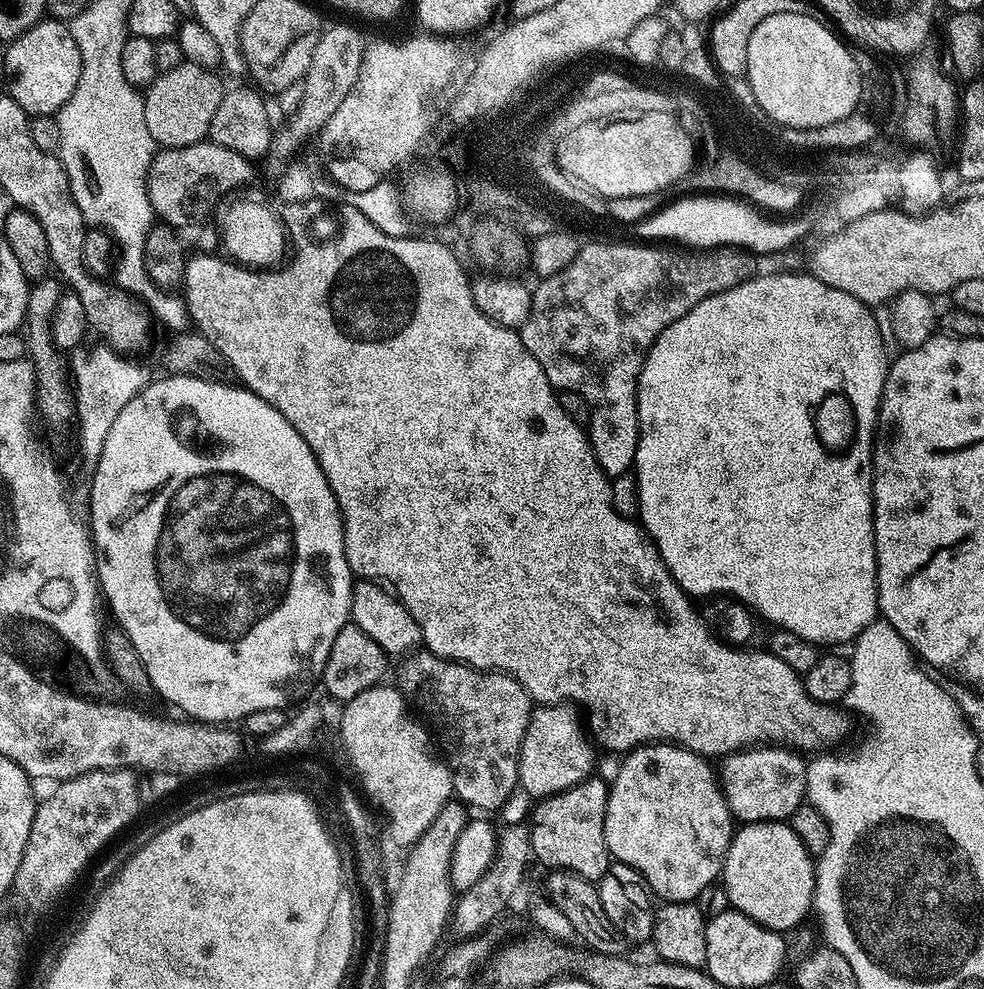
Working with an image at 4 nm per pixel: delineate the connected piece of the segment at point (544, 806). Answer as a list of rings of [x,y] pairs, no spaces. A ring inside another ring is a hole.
[[[593,774],[581,784],[570,786],[553,796],[545,796],[532,812],[530,821],[532,856],[540,859],[548,870],[573,872],[587,880],[598,882],[606,874],[610,857],[604,823],[606,822],[606,802],[609,781],[599,780]]]

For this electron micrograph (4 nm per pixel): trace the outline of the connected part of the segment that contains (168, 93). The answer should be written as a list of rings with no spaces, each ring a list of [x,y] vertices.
[[[185,62],[174,66],[174,70],[159,73],[155,82],[148,85],[143,93],[146,130],[150,130],[157,146],[161,149],[181,148],[199,144],[207,137],[210,121],[226,91],[216,75],[213,69]]]

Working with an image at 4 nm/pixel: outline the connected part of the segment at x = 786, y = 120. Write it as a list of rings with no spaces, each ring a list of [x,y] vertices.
[[[807,11],[774,14],[750,34],[748,85],[761,111],[784,129],[825,128],[855,113],[860,102],[856,56],[848,53],[849,45],[831,27],[808,15]]]

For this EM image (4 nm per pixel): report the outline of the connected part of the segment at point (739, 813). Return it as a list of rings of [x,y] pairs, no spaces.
[[[753,746],[723,757],[721,764],[724,765],[718,768],[718,782],[733,817],[744,824],[784,822],[792,817],[794,810],[805,803],[808,790],[808,766],[805,757],[800,756],[803,755],[799,751],[789,750],[784,746]]]

